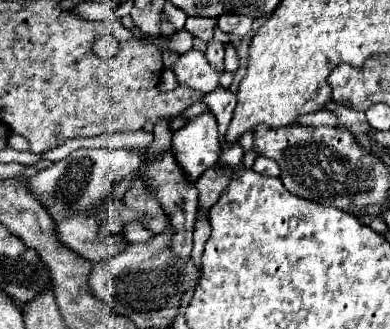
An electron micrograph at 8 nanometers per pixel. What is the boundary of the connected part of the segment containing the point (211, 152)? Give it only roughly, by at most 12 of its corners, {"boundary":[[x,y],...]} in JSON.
{"boundary":[[212,113],[172,135],[176,163],[196,179],[218,163]]}

